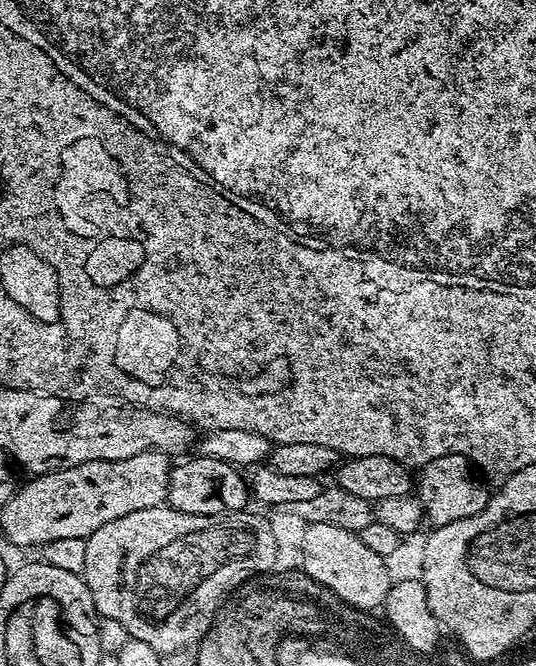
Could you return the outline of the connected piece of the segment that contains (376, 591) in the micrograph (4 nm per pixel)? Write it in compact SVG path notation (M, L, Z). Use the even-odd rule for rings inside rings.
M309 524L303 529L304 537L300 540L300 552L304 555L303 571L307 572L310 578L314 578L324 589L333 592L339 600L352 608L361 610L379 609L384 603L386 594L394 583L394 576L388 573L385 557L373 554L368 549L366 542L362 542L359 535L346 530L338 530L338 526L326 526L325 524Z

